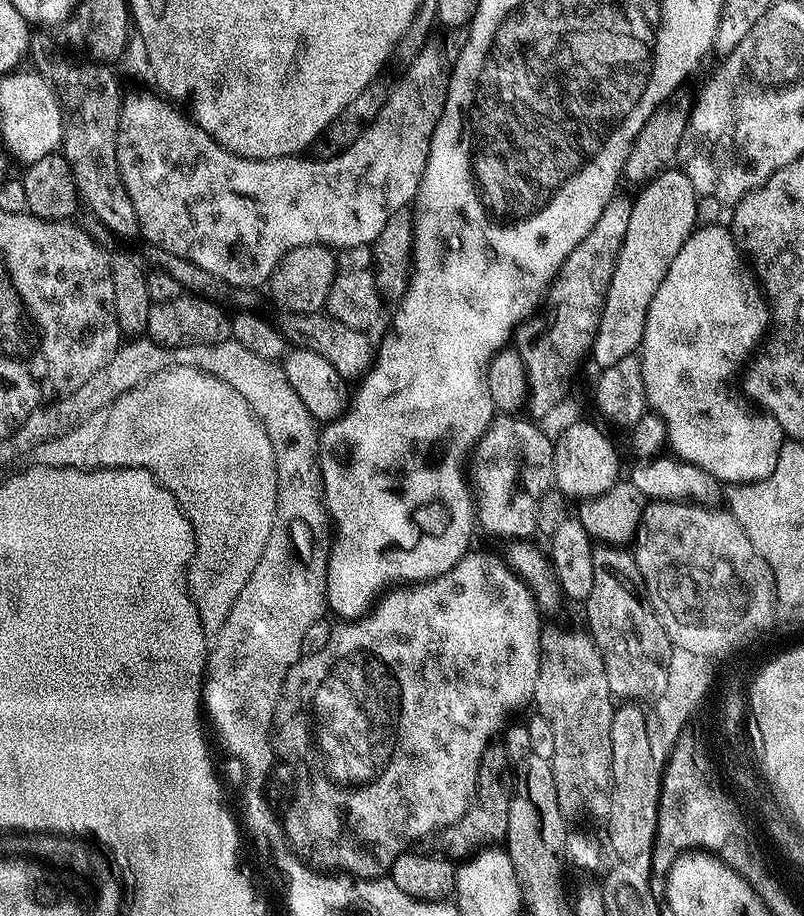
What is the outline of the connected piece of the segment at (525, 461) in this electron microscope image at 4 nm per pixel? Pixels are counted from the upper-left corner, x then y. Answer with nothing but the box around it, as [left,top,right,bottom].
[470,414,554,542]

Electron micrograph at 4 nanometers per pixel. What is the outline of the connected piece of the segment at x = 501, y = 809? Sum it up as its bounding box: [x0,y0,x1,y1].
[435,742,510,858]

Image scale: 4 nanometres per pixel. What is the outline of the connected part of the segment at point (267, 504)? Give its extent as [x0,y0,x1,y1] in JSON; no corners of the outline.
[80,364,278,634]

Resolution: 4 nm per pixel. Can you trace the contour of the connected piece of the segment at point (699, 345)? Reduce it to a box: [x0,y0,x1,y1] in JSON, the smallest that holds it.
[638,223,786,486]

